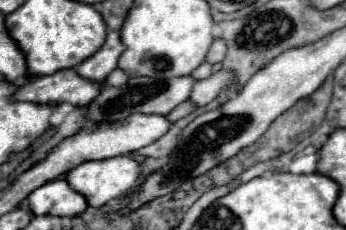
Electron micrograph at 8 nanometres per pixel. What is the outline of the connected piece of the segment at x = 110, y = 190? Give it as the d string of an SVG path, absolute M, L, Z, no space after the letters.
M120 155L102 161L86 161L70 169L70 173L66 173L66 181L86 197L88 205L102 207L122 191L136 187L138 175L140 165L132 157Z

